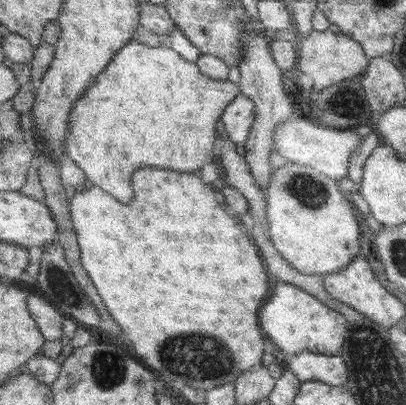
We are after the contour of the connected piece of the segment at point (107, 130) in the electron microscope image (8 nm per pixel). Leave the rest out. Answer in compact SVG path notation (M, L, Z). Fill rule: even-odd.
M133 39L116 54L96 85L73 109L67 153L96 186L104 187L122 203L132 203L134 175L144 167L164 167L178 172L199 173L216 159L216 105L227 107L240 93L238 83L206 75L197 62L184 59L172 45L152 47Z

